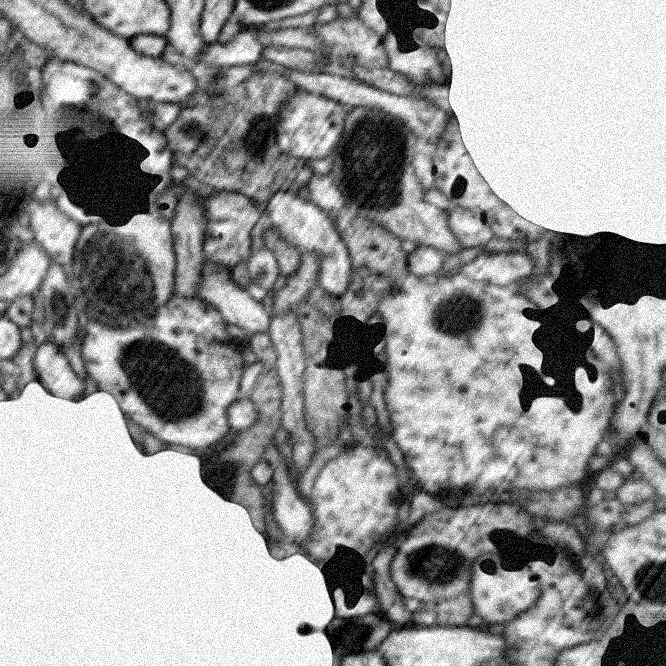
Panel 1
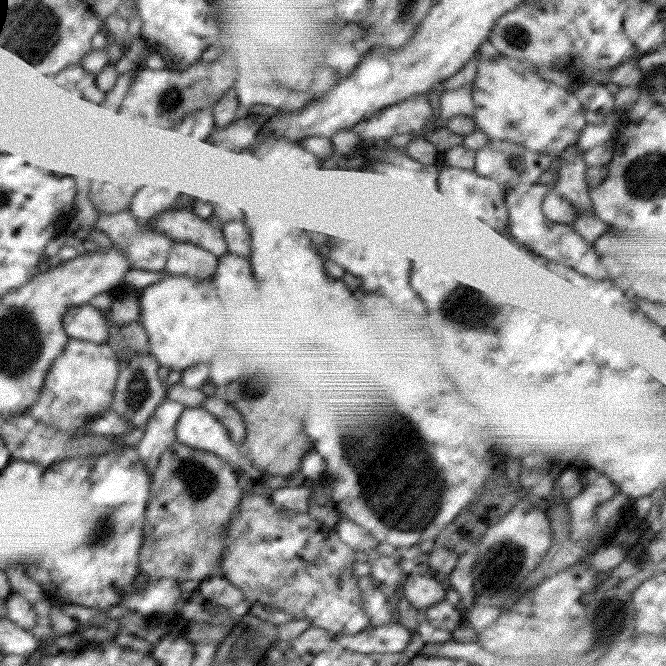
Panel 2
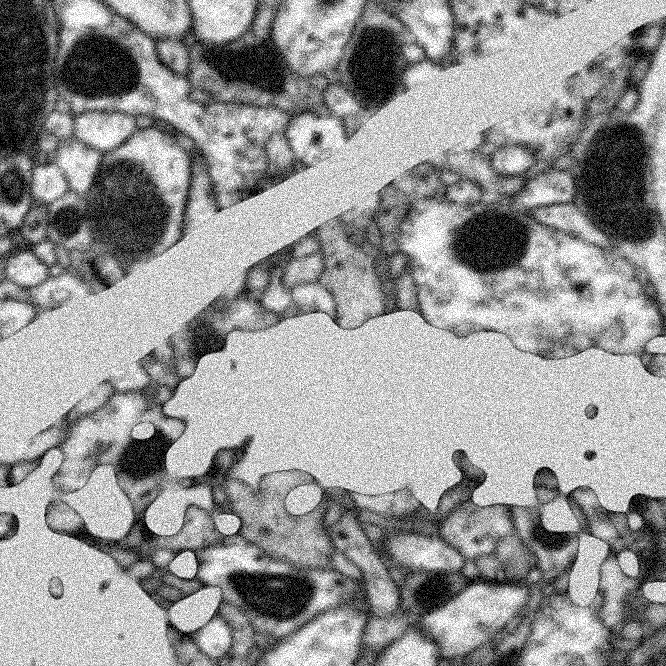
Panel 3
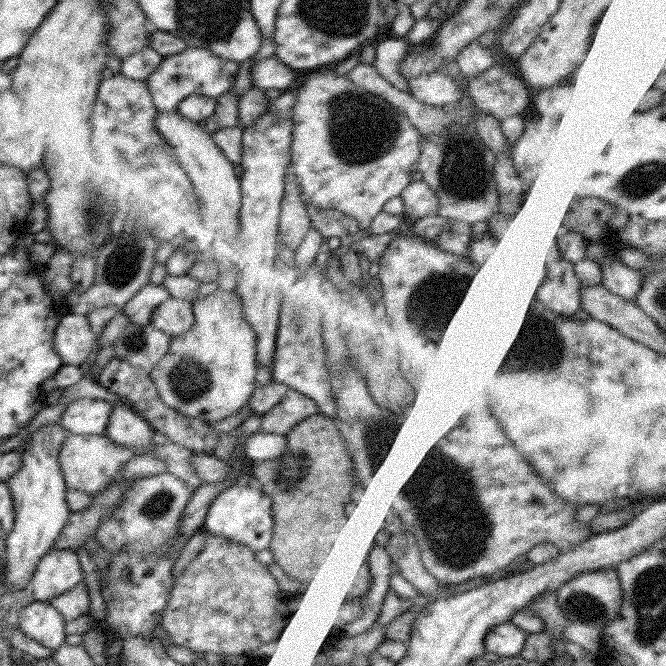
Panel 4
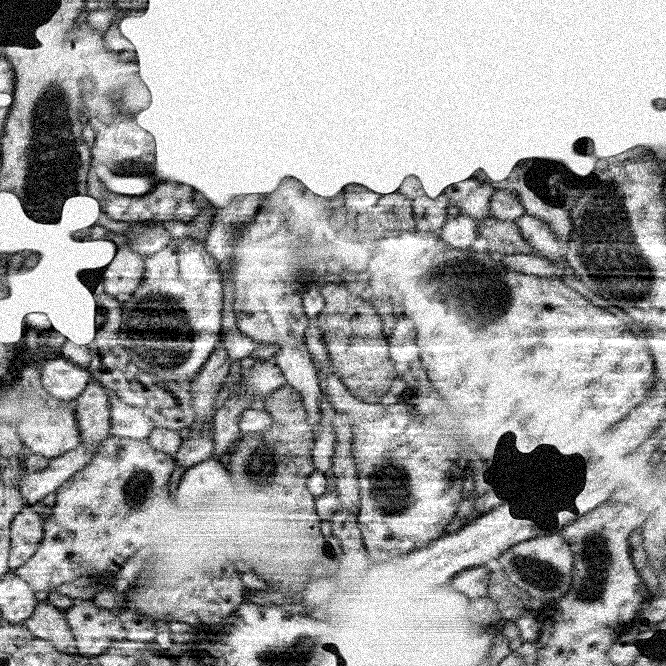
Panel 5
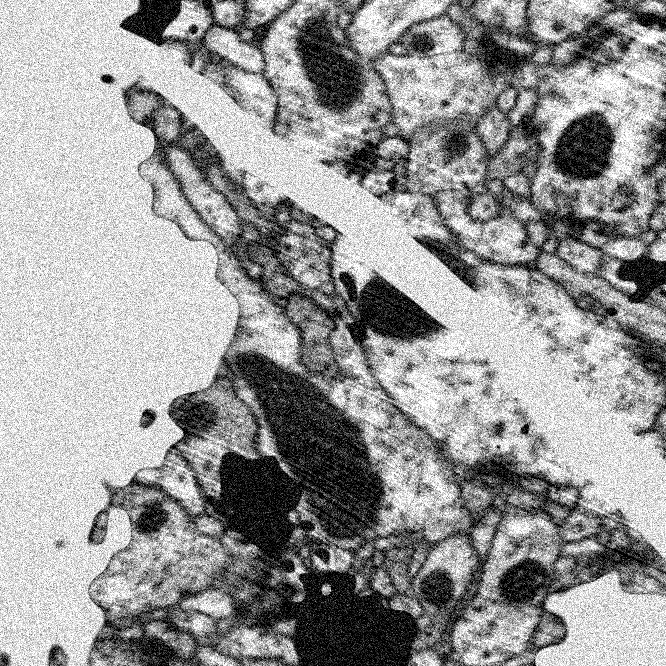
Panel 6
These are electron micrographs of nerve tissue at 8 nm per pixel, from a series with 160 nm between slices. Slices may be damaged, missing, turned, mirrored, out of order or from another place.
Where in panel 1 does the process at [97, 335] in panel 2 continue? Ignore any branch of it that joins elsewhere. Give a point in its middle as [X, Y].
[0, 339]

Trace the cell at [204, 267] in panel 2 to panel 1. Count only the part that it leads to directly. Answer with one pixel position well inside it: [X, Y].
[52, 232]

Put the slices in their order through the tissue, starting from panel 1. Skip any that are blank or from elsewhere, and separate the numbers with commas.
1, 3, 5, 4, 6, 2

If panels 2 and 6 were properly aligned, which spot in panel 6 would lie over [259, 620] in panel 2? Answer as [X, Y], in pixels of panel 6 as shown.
[225, 640]

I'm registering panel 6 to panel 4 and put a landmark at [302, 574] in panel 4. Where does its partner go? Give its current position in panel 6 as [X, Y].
[213, 532]

